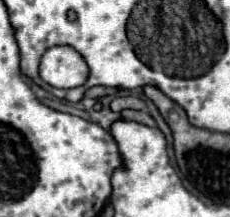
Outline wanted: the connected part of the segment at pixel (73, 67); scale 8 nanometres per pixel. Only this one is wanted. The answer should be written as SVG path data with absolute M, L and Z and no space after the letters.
M53 46L41 58L41 80L53 88L83 86L89 68L83 56L69 46Z

